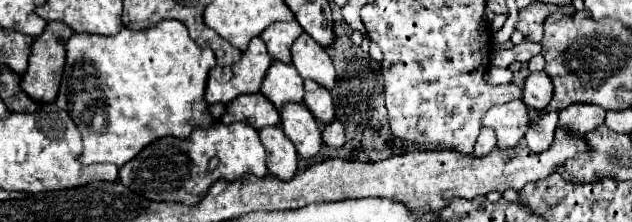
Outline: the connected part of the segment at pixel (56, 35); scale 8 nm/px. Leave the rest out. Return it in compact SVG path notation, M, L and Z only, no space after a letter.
M48 21L44 33L34 39L28 69L20 81L20 87L30 99L38 103L56 99L66 59L64 43L70 39L70 35L72 29L68 25Z

